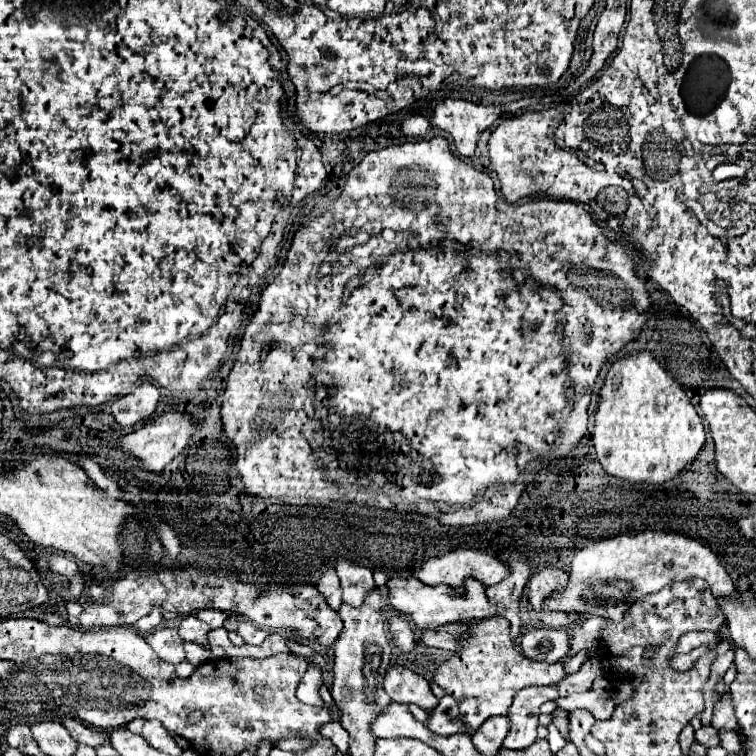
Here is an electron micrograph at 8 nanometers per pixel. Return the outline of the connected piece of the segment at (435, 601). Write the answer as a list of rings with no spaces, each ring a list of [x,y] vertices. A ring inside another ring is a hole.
[[[393,578],[387,582],[389,586],[389,602],[395,610],[409,614],[409,620],[415,624],[415,630],[427,630],[427,628],[437,628],[441,624],[449,622],[467,622],[467,620],[479,620],[479,618],[491,618],[497,614],[495,604],[489,602],[485,594],[485,586],[479,580],[467,578],[463,584],[465,592],[463,594],[453,594],[447,584],[439,586],[427,586],[415,578]]]

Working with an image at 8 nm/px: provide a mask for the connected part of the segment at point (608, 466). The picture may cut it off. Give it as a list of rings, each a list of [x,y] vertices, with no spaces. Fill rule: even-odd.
[[[631,352],[615,360],[599,390],[593,444],[597,460],[611,476],[661,484],[675,478],[705,444],[703,420],[683,386],[669,376],[653,352]]]

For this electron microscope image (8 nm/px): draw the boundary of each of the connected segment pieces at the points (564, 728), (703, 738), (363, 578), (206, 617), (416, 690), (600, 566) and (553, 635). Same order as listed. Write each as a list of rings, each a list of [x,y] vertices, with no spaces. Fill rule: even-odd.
[[[555,708],[553,712],[551,712],[551,720],[553,720],[553,724],[559,728],[559,732],[567,738],[567,734],[571,732],[569,728],[569,712],[567,710],[563,710],[563,708]]]
[[[701,726],[699,730],[695,730],[695,740],[705,746],[719,746],[719,736],[713,726]]]
[[[341,560],[337,562],[337,574],[341,580],[341,590],[343,590],[343,602],[351,604],[351,606],[359,606],[365,598],[365,594],[375,588],[373,582],[373,570],[351,562],[351,560]]]
[[[201,610],[201,612],[197,612],[195,614],[201,622],[207,622],[209,626],[211,626],[211,630],[213,628],[219,628],[219,624],[223,624],[225,622],[225,614],[223,612],[219,612],[219,610]]]
[[[391,666],[387,670],[385,692],[393,702],[417,704],[423,710],[431,710],[437,704],[437,696],[431,692],[429,682],[405,666]]]
[[[643,530],[605,538],[577,550],[567,572],[567,584],[545,596],[541,610],[519,608],[519,618],[523,626],[535,626],[547,612],[579,612],[581,616],[595,612],[603,618],[619,622],[623,612],[637,598],[643,598],[645,594],[657,592],[663,586],[685,578],[703,578],[715,596],[729,596],[735,590],[733,580],[727,576],[725,568],[713,560],[717,560],[717,556],[710,548],[677,532]]]
[[[533,628],[521,636],[523,654],[537,662],[559,662],[569,652],[569,634],[565,628]]]

